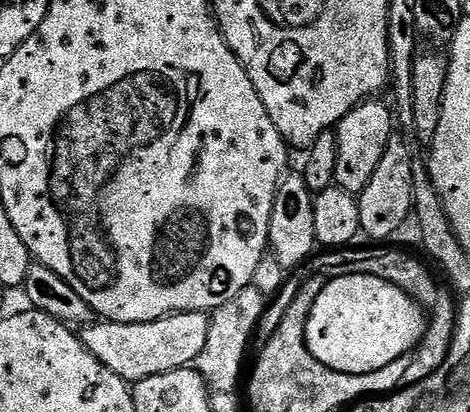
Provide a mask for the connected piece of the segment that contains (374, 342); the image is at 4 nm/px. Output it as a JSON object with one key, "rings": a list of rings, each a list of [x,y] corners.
{"rings":[[[371,274],[345,275],[333,278],[317,295],[311,314],[308,315],[305,339],[314,359],[320,360],[325,367],[349,375],[365,375],[381,367],[389,367],[389,363],[394,361],[404,360],[422,339],[428,320],[424,306],[401,291],[401,287],[393,287],[393,283]]]}

